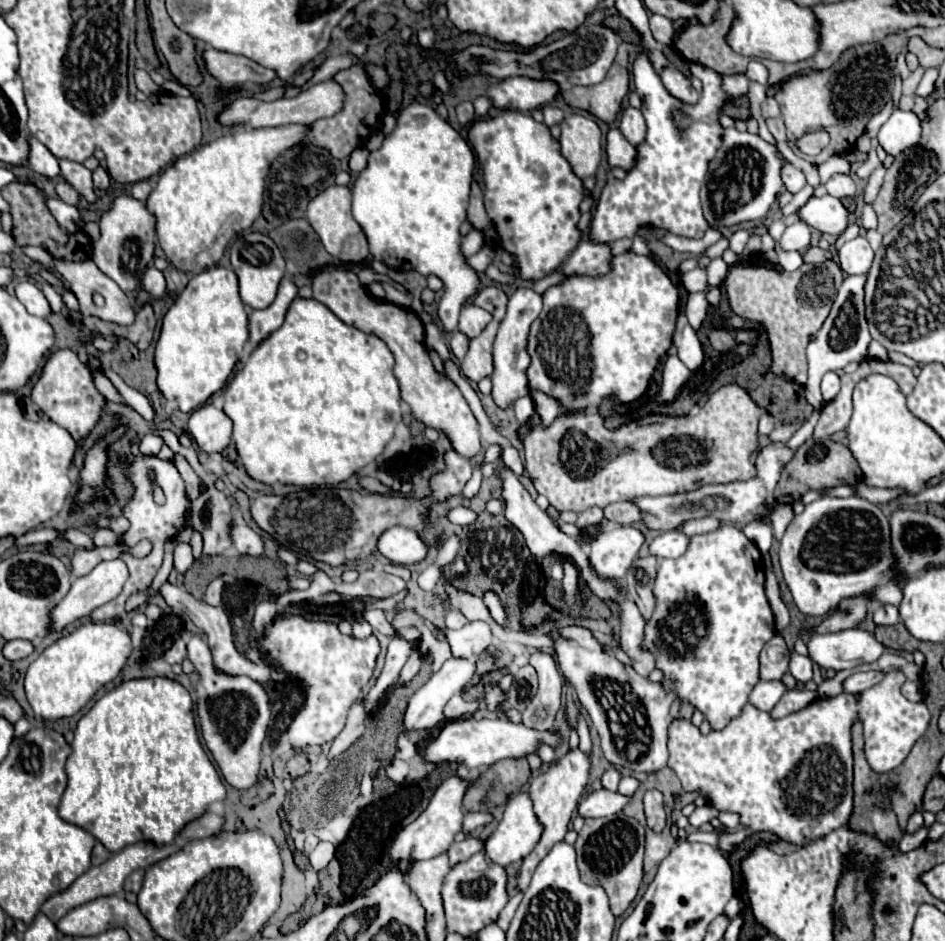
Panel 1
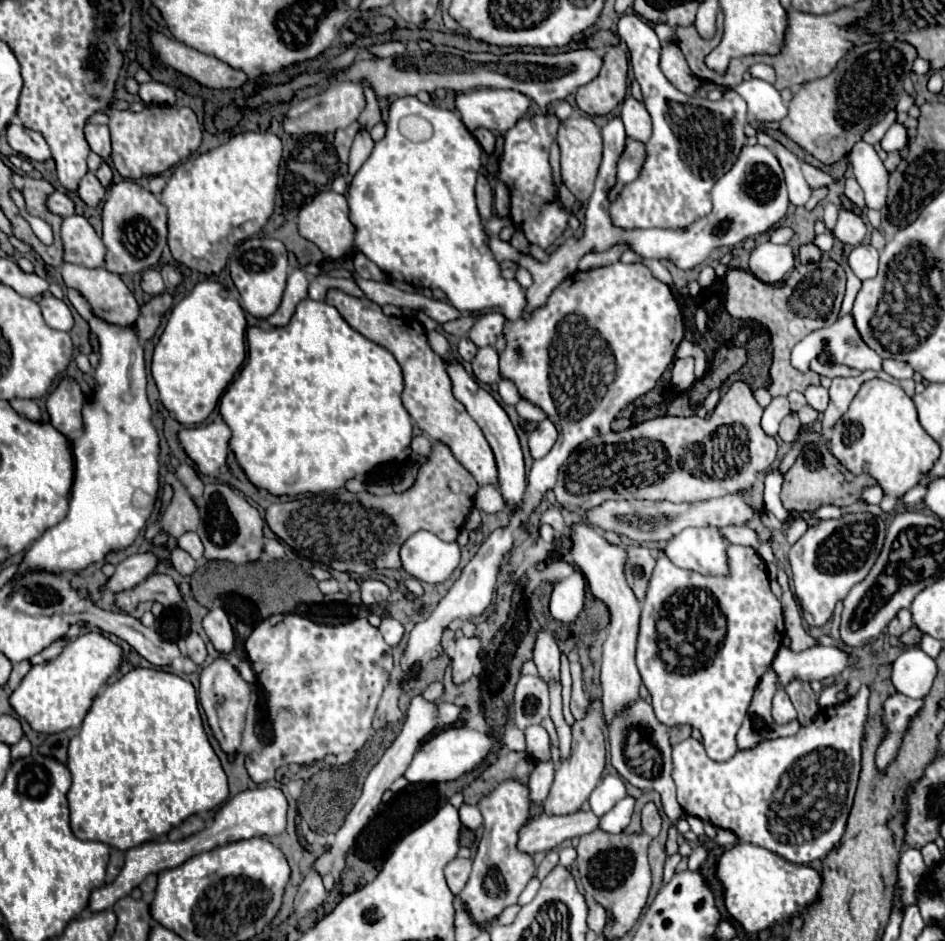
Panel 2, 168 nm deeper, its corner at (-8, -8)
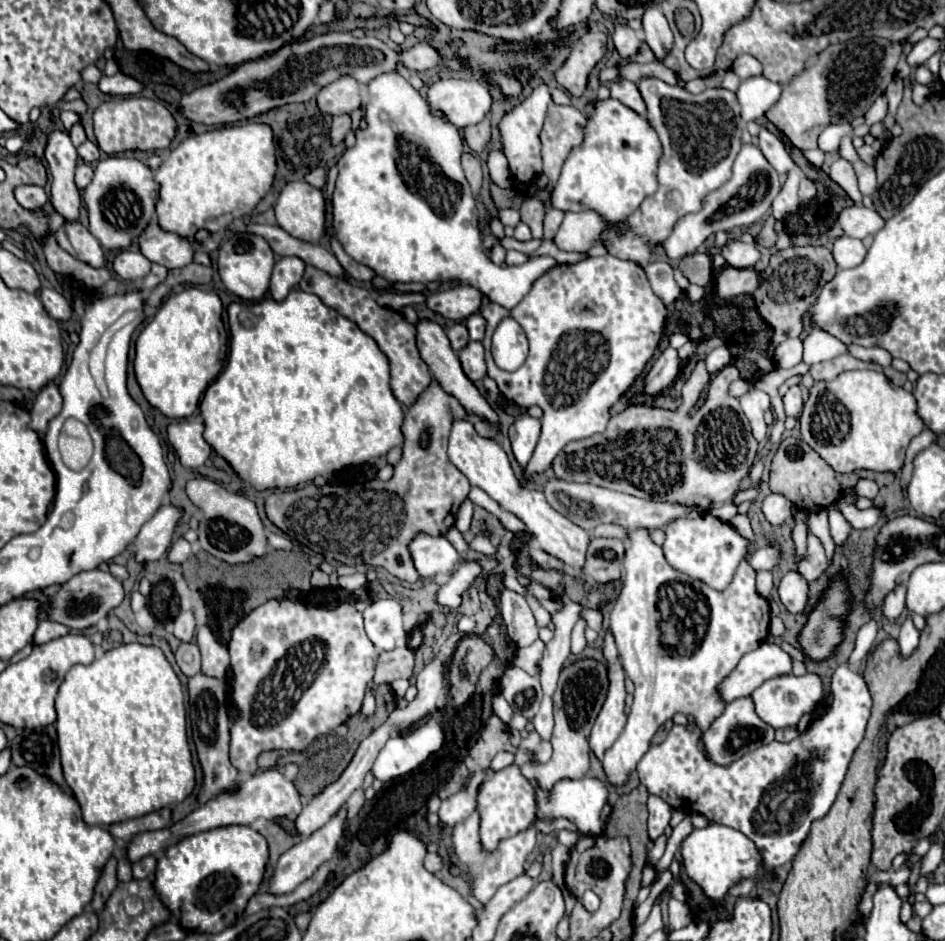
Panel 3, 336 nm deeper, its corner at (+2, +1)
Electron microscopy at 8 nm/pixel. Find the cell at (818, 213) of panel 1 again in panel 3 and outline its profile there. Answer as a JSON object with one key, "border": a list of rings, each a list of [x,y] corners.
{"border":[[[852,206],[842,210],[838,222],[846,236],[860,238],[860,240],[868,234],[876,234],[884,226],[882,216],[876,210],[866,206]]]}

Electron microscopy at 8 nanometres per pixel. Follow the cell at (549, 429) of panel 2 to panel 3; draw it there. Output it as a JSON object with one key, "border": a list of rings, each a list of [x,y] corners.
{"border":[[[524,414],[510,426],[508,436],[510,436],[510,444],[512,444],[512,454],[514,454],[516,462],[524,468],[536,448],[536,442],[540,436],[540,420]]]}

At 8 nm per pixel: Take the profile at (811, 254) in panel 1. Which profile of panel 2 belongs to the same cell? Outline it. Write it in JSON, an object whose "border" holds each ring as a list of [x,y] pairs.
{"border":[[[810,243],[810,245],[802,245],[798,249],[798,257],[800,257],[800,261],[804,265],[808,265],[808,263],[814,263],[814,261],[820,261],[822,259],[822,251],[814,243]]]}

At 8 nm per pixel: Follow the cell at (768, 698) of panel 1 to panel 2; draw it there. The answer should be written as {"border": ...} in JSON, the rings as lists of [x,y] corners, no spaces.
{"border":[[[778,689],[774,699],[772,699],[772,717],[778,725],[786,725],[790,723],[792,719],[796,719],[796,709],[794,705],[790,703],[788,695],[784,689]]]}

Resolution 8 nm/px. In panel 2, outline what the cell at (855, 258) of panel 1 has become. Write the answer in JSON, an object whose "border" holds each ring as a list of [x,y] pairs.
{"border":[[[858,245],[850,251],[848,263],[860,281],[872,279],[878,273],[878,251],[872,245]]]}

